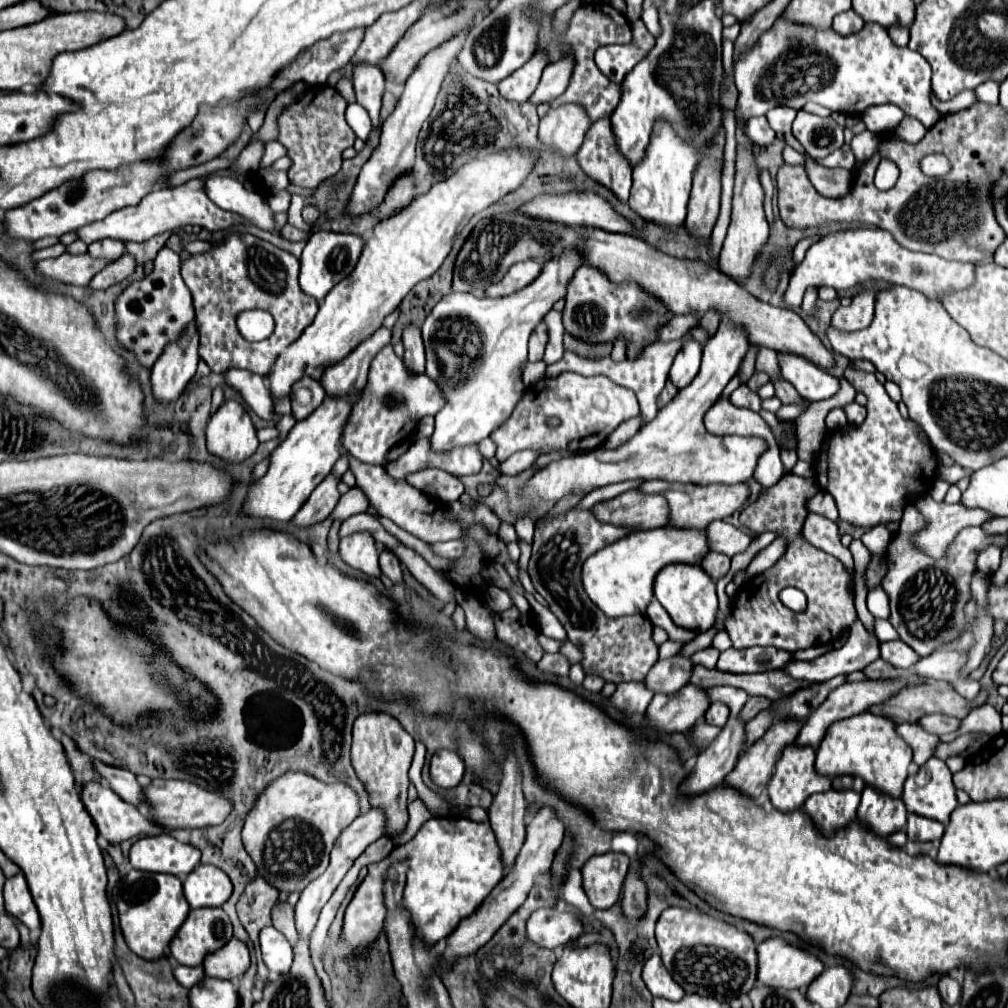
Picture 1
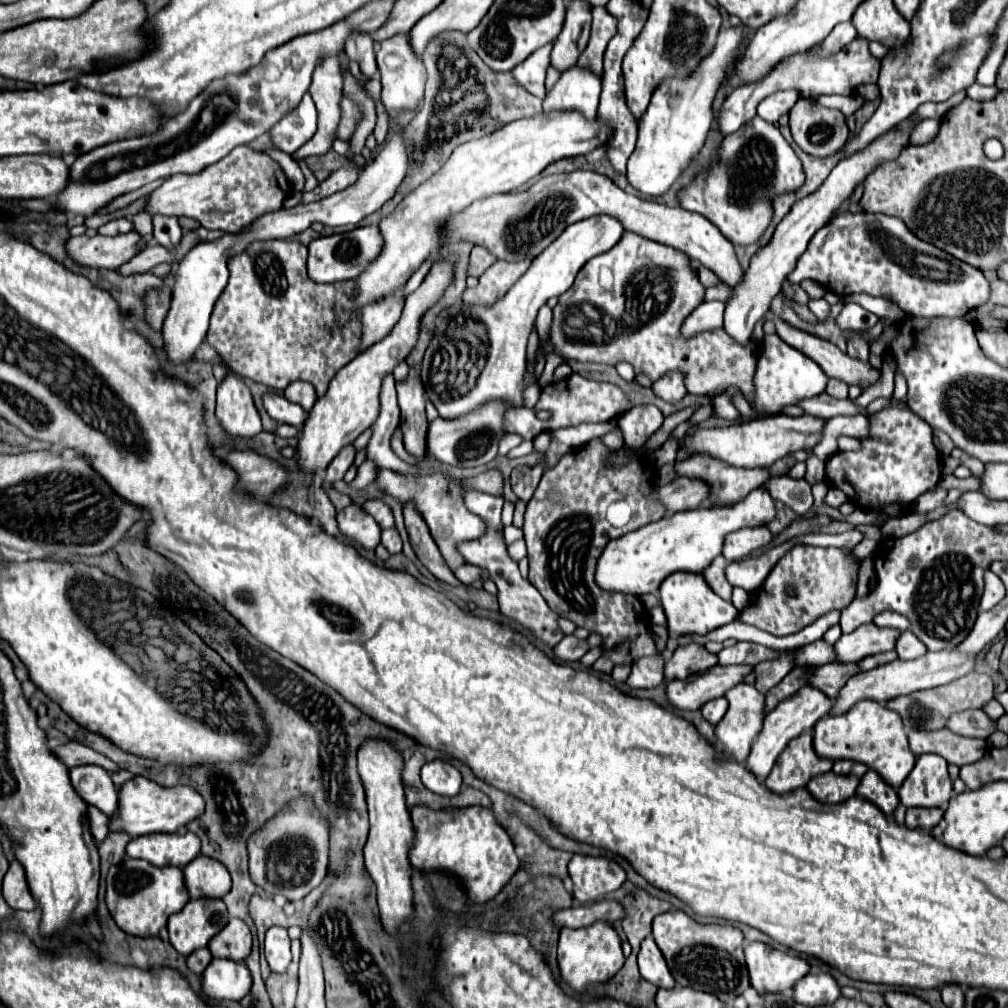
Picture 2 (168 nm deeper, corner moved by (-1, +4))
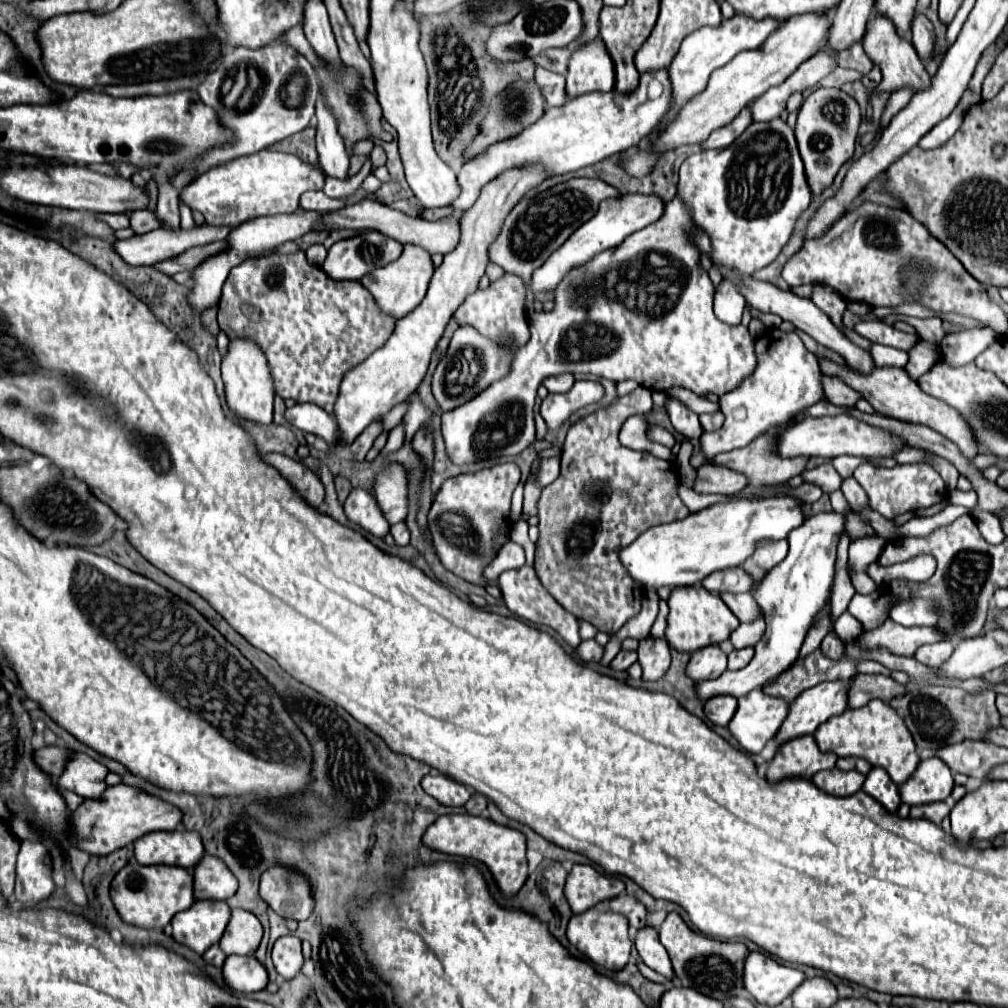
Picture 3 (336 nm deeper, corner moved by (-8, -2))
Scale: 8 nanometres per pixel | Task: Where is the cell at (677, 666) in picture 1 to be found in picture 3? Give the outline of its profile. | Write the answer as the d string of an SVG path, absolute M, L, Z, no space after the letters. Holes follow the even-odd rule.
M709 645L691 655L687 665L687 675L693 681L715 679L727 669L727 655L719 649L719 645Z

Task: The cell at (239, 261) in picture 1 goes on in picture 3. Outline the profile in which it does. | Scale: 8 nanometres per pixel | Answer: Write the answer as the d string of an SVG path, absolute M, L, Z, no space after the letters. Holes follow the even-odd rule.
M297 251L293 255L273 253L233 267L219 301L219 327L229 339L251 337L261 345L279 397L293 399L297 403L315 403L327 413L333 413L343 375L385 345L395 329L395 321L377 309L373 295L359 281L333 281L323 273L323 269L319 271L319 267L311 265L303 251Z

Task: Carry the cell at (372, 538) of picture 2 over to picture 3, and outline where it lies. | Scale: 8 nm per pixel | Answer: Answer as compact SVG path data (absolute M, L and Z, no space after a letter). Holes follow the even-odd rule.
M355 487L349 493L345 501L345 515L349 517L351 523L361 525L363 529L377 537L385 537L389 533L389 523L385 521L381 507L377 505L377 499L361 487Z

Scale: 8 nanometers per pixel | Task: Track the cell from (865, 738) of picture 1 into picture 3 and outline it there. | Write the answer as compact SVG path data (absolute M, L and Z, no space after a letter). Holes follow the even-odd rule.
M873 699L859 709L847 709L845 713L831 717L823 725L819 725L813 737L823 753L831 751L837 757L863 757L871 765L887 769L891 781L897 785L903 785L903 781L907 781L907 777L919 765L919 755L909 729L905 727L897 711L881 699Z

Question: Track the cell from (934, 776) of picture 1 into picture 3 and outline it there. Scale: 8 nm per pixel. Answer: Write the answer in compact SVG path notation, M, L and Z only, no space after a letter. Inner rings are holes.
M931 757L917 765L917 771L899 787L899 795L907 805L925 805L945 801L953 785L951 769L939 757Z

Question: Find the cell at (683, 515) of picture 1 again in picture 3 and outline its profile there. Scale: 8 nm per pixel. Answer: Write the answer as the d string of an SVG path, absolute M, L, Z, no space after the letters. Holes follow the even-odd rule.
M771 429L769 433L763 433L763 437L757 437L753 445L721 453L711 463L725 465L739 473L745 473L749 485L755 487L785 483L791 477L803 473L809 457L773 457L769 449L773 449L773 437L777 437L777 433L781 433L781 429Z

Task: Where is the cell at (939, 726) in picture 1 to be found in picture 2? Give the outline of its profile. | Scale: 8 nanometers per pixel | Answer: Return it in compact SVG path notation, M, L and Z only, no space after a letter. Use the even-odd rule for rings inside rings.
M964 711L964 713L954 713L946 721L946 729L954 731L956 735L964 737L980 737L988 739L990 733L994 731L994 721L986 717L984 711Z

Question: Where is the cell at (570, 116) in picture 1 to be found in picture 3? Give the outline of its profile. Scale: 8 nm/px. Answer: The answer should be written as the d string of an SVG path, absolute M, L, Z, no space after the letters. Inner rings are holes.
M595 37L591 45L581 45L581 49L573 51L567 73L569 99L591 91L611 91L613 87L615 65L601 37Z

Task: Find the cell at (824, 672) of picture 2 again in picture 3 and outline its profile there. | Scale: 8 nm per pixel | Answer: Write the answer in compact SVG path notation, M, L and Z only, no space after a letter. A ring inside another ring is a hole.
M857 675L849 689L849 707L863 707L871 699L889 701L905 693L905 687L885 675Z

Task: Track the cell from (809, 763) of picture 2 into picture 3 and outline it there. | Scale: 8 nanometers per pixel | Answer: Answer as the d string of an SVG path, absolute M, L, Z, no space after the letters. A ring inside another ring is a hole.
M803 735L783 743L775 757L767 763L767 779L777 783L785 777L811 779L817 771L833 769L837 761L835 753L821 753L813 735Z

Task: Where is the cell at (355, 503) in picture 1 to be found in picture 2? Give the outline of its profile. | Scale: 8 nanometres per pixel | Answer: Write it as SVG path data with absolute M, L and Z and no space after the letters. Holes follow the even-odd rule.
M364 461L364 463L358 467L358 475L356 475L356 479L350 483L350 487L356 489L356 491L362 491L362 489L366 489L366 487L374 481L374 477L376 477L376 465L374 465L372 461Z

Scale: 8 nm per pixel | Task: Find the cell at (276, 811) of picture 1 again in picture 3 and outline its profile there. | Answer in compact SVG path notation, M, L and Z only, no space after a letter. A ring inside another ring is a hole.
M281 865L263 873L259 895L277 915L285 919L303 921L313 911L311 887L305 875Z

